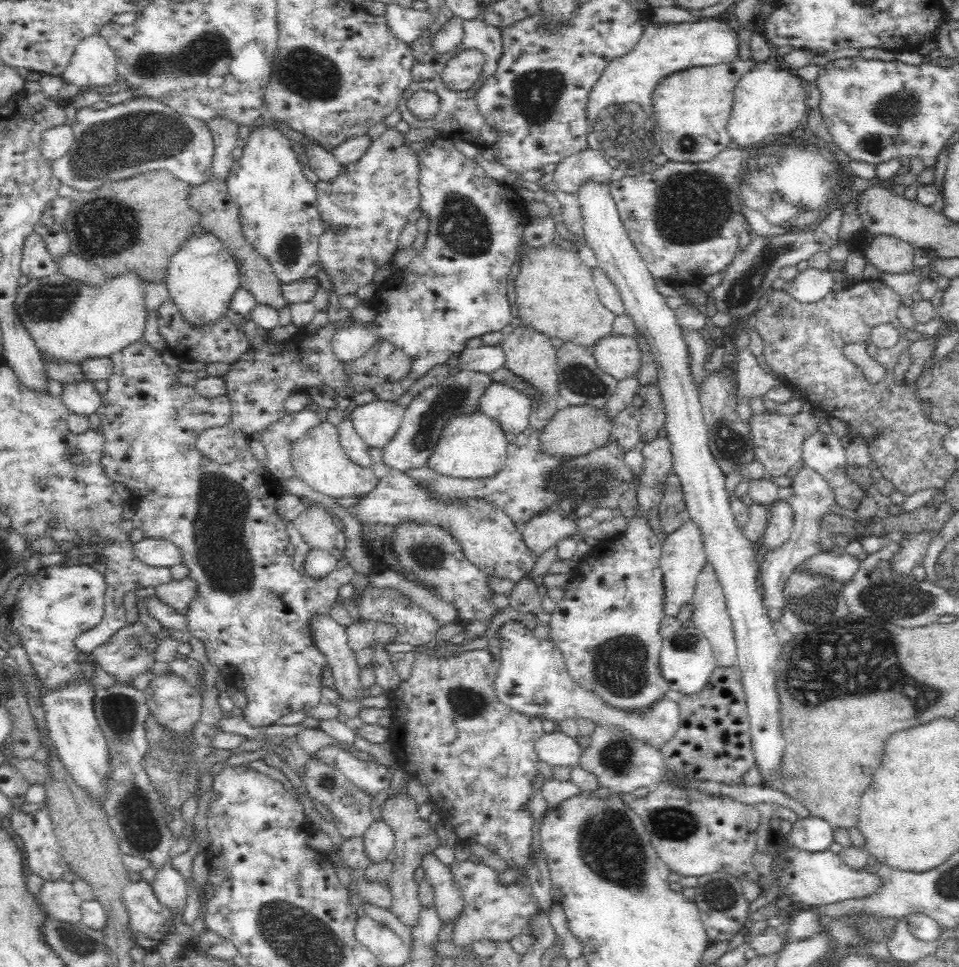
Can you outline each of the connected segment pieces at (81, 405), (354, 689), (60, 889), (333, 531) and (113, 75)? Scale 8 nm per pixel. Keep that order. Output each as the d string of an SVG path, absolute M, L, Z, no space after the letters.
M85 376L82 380L63 383L60 397L72 413L85 414L88 417L97 412L101 402L101 394L95 389L92 380Z
M329 612L312 616L310 624L312 638L333 672L333 686L343 698L356 701L360 694L357 674L361 668L348 646L346 627L336 623Z
M46 880L40 889L38 899L45 914L52 919L68 924L78 924L83 915L83 900L75 893L73 884L58 880Z
M320 503L308 506L293 522L311 549L331 552L339 534L334 518Z
M100 34L84 38L72 55L62 75L68 85L104 87L119 81L115 52Z

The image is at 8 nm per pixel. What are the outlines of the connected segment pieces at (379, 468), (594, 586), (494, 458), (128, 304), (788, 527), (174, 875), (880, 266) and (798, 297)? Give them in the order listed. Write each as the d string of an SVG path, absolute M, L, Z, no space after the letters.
M369 447L368 452L372 461L371 469L378 476L379 484L368 495L360 498L353 507L346 509L347 512L351 510L353 518L357 521L378 522L394 526L400 524L430 524L442 528L445 532L448 532L448 535L452 535L453 540L456 540L460 546L464 557L471 564L474 564L479 571L484 572L485 575L508 578L515 583L524 576L528 576L536 561L542 556L524 543L522 527L524 525L514 523L512 517L504 509L498 509L494 503L478 497L450 499L448 495L438 495L436 491L432 491L432 483L418 481L418 479L408 476L405 472L388 468L386 464L382 463L381 449Z
M667 436L656 437L640 449L644 457L644 476L640 478L636 494L644 515L628 520L624 533L599 541L577 564L569 583L563 587L563 599L555 604L549 634L549 638L562 651L564 664L576 684L600 697L604 704L620 711L636 713L650 710L670 690L669 682L660 668L663 645L660 624L666 616L661 541L651 529L648 515L662 499L663 488L659 481L673 470L672 453Z
M480 408L472 412L456 412L456 416L450 416L442 428L440 438L435 446L432 456L428 459L427 464L432 467L438 474L454 479L480 479L496 475L507 461L507 444L508 440L504 437L505 430L488 416Z
M54 272L55 274L44 276L40 279L30 279L28 284L19 288L18 296L15 302L16 312L19 314L20 320L24 323L24 326L28 329L28 332L32 335L34 342L36 343L37 349L43 356L48 360L67 360L68 362L80 362L82 358L100 358L109 357L115 352L120 352L124 347L129 344L135 343L142 339L142 334L144 334L144 328L146 328L146 304L144 303L144 298L146 298L145 288L149 288L147 284L137 272L126 272L126 274L120 274L116 277L108 278L102 285L92 286L88 285L82 281L74 280L68 278L68 276Z
M780 500L769 506L769 512L769 522L759 542L766 546L768 552L774 552L784 542L788 542L793 528L794 514L790 504Z
M170 862L156 870L151 887L162 904L172 911L186 906L186 882Z
M880 235L866 248L866 258L878 272L888 274L906 274L917 272L914 262L914 249L910 243L904 242L895 236Z
M808 267L786 282L782 292L790 295L794 301L810 304L822 300L832 291L834 285L833 273L828 269L818 270Z

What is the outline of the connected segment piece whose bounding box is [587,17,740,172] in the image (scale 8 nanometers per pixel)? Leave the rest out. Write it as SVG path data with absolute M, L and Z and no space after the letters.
M702 18L696 22L682 22L680 24L665 23L653 24L646 23L644 34L640 38L640 42L632 52L628 55L621 56L612 60L608 64L605 72L602 72L598 84L592 88L589 94L587 104L588 117L588 136L587 146L602 151L604 158L610 163L611 167L616 168L616 172L624 172L626 168L632 168L632 164L644 168L644 162L653 162L661 166L666 163L668 157L660 154L663 138L660 136L660 125L656 120L653 106L652 94L658 87L658 84L666 77L688 68L716 66L716 64L730 64L740 59L738 51L738 34L734 28L730 28L726 22L720 19Z

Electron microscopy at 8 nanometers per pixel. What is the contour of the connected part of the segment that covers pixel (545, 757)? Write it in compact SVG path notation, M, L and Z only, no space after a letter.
M555 730L544 733L535 744L539 761L552 767L572 767L579 765L583 750L575 737Z

